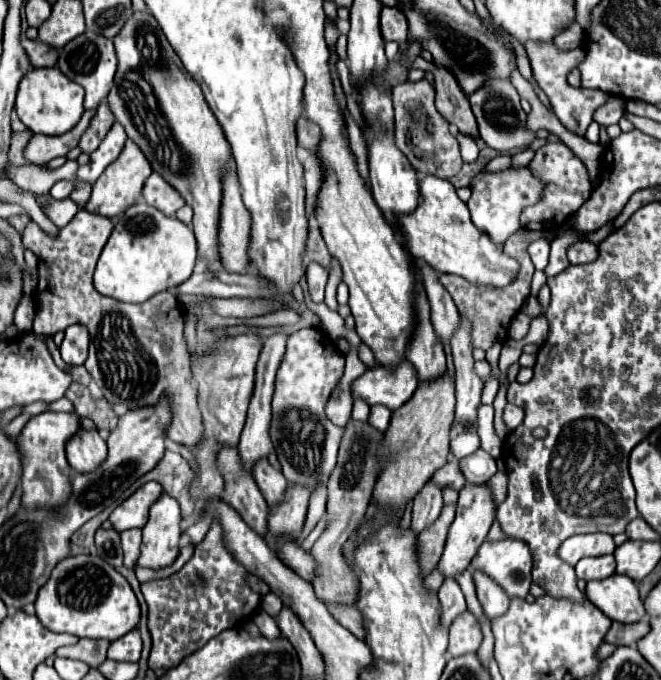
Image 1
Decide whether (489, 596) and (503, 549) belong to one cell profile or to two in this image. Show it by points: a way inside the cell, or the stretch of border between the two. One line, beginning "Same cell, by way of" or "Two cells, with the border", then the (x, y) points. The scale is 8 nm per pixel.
Two cells, with the border (473, 571), (480, 571), (489, 576), (504, 590), (511, 601)

